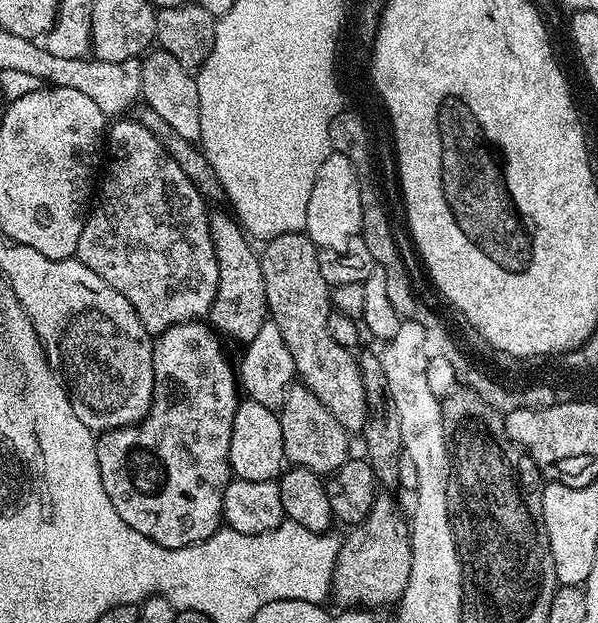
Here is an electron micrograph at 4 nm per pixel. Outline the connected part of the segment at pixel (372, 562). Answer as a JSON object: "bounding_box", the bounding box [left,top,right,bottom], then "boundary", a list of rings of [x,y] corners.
{"bounding_box":[332,495,412,607],"boundary":[[[379,495],[376,500],[374,500],[374,506],[369,515],[361,521],[360,524],[353,526],[349,530],[350,533],[345,538],[341,538],[338,547],[338,558],[336,559],[336,567],[334,568],[334,584],[332,586],[332,597],[333,600],[339,601],[339,606],[342,607],[390,607],[395,603],[402,600],[404,595],[404,587],[408,587],[408,575],[412,575],[412,547],[410,546],[410,526],[408,524],[407,518],[402,518],[402,509],[393,501],[392,498],[386,497],[386,495]]]}

